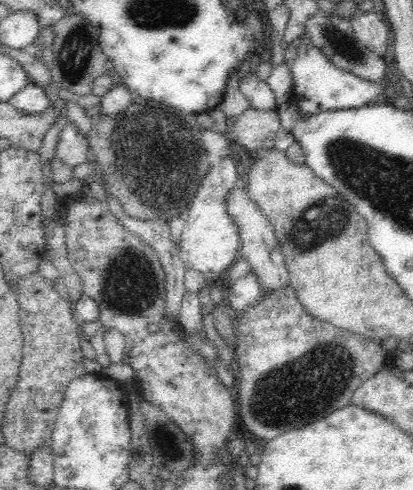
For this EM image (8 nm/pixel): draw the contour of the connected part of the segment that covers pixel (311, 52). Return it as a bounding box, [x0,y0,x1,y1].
[284,38,386,118]

